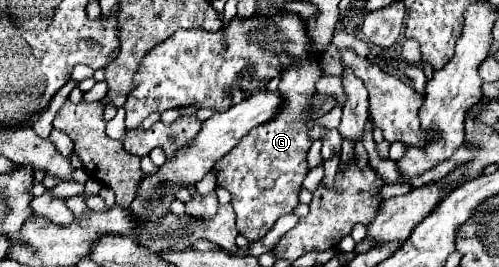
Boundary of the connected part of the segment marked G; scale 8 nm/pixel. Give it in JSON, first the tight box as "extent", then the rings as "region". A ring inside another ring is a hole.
{"extent":[212,62,322,242],"region":[[[316,62],[292,64],[280,78],[278,92],[280,96],[284,96],[280,112],[276,112],[276,116],[268,124],[262,124],[260,128],[248,132],[248,136],[244,136],[228,154],[216,160],[212,168],[218,186],[226,188],[232,196],[232,208],[238,218],[238,232],[250,242],[264,238],[280,216],[292,214],[300,204],[298,194],[302,190],[306,174],[310,172],[306,156],[312,140],[308,132],[314,128],[316,120],[312,100],[316,98],[316,80],[320,76],[322,74]]]}

